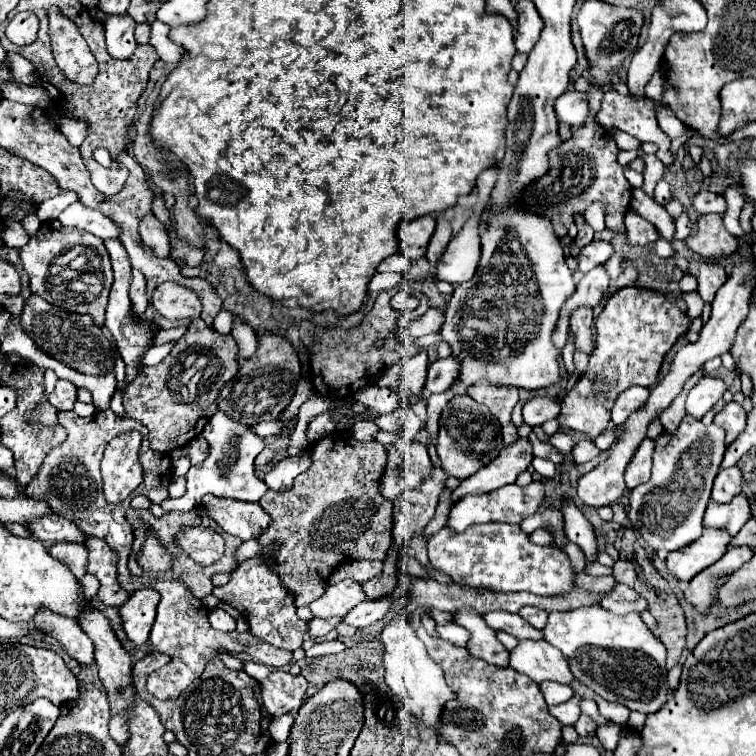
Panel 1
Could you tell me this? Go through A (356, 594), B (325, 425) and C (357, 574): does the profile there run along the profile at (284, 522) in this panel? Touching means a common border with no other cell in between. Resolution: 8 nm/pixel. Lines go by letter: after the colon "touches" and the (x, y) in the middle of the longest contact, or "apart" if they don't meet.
A: touches (320, 595)
B: touches (323, 436)
C: touches (352, 560)

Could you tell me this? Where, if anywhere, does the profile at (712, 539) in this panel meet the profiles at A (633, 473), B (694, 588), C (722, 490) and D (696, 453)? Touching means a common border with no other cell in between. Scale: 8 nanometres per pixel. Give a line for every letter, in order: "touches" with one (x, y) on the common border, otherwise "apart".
A: apart
B: touches (707, 566)
C: apart
D: touches (688, 544)

